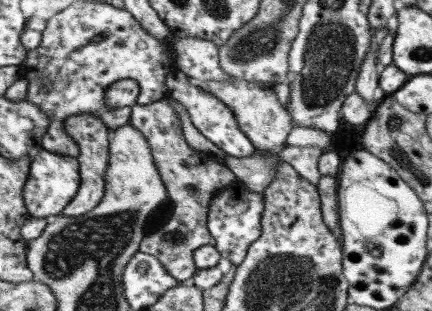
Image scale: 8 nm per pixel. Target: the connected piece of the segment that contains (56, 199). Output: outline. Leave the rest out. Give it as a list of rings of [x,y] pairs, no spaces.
[[[42,148],[31,156],[28,177],[22,186],[24,207],[31,217],[45,218],[61,214],[79,186],[78,162],[71,156],[47,152]]]

